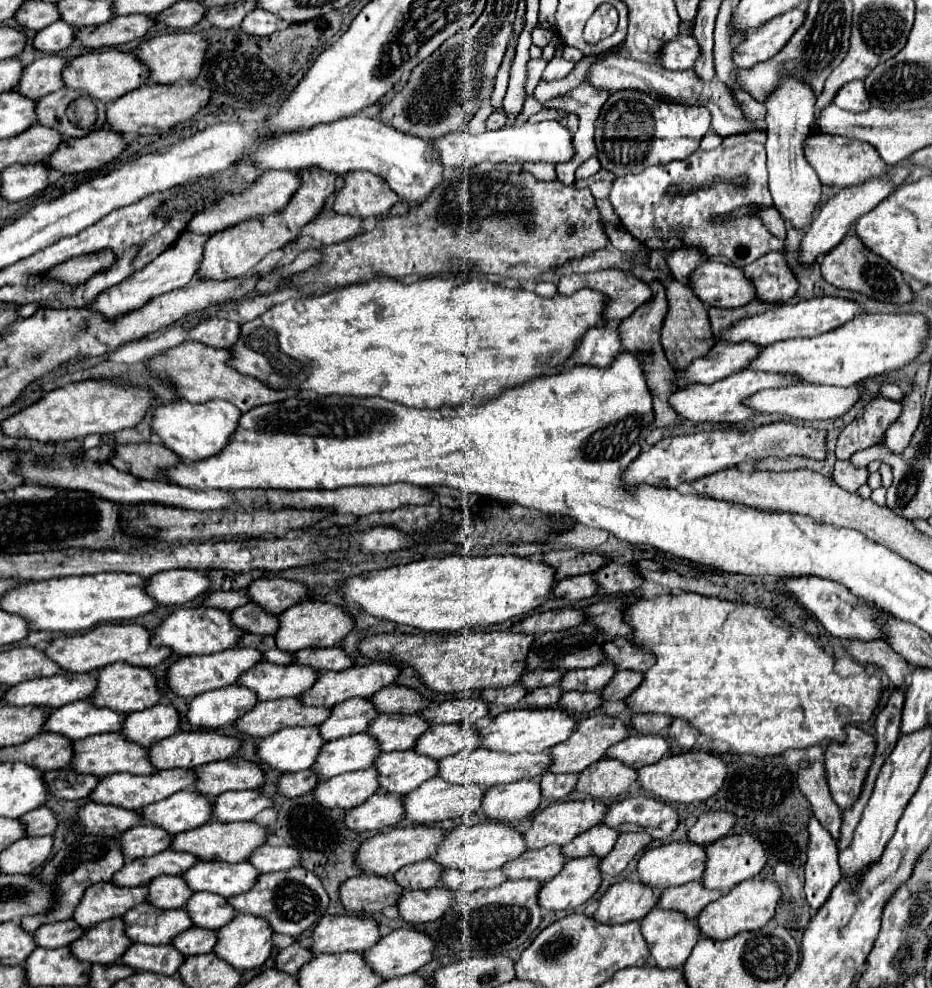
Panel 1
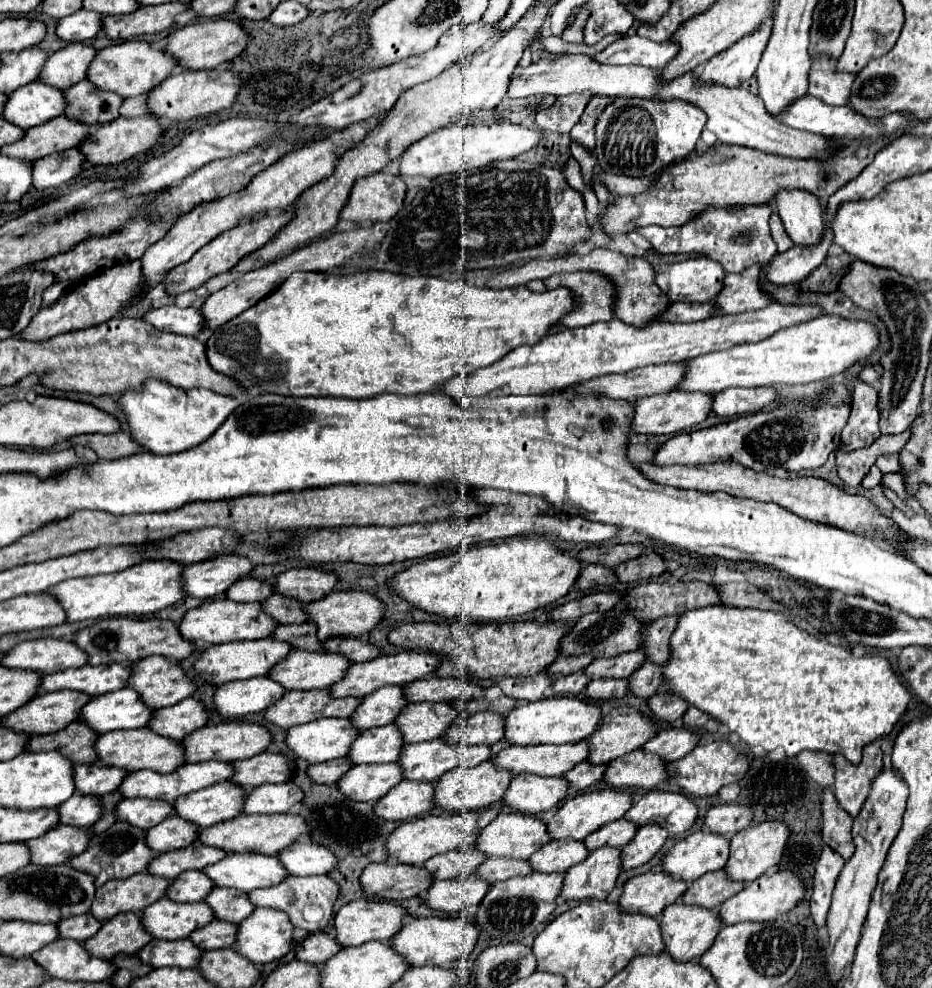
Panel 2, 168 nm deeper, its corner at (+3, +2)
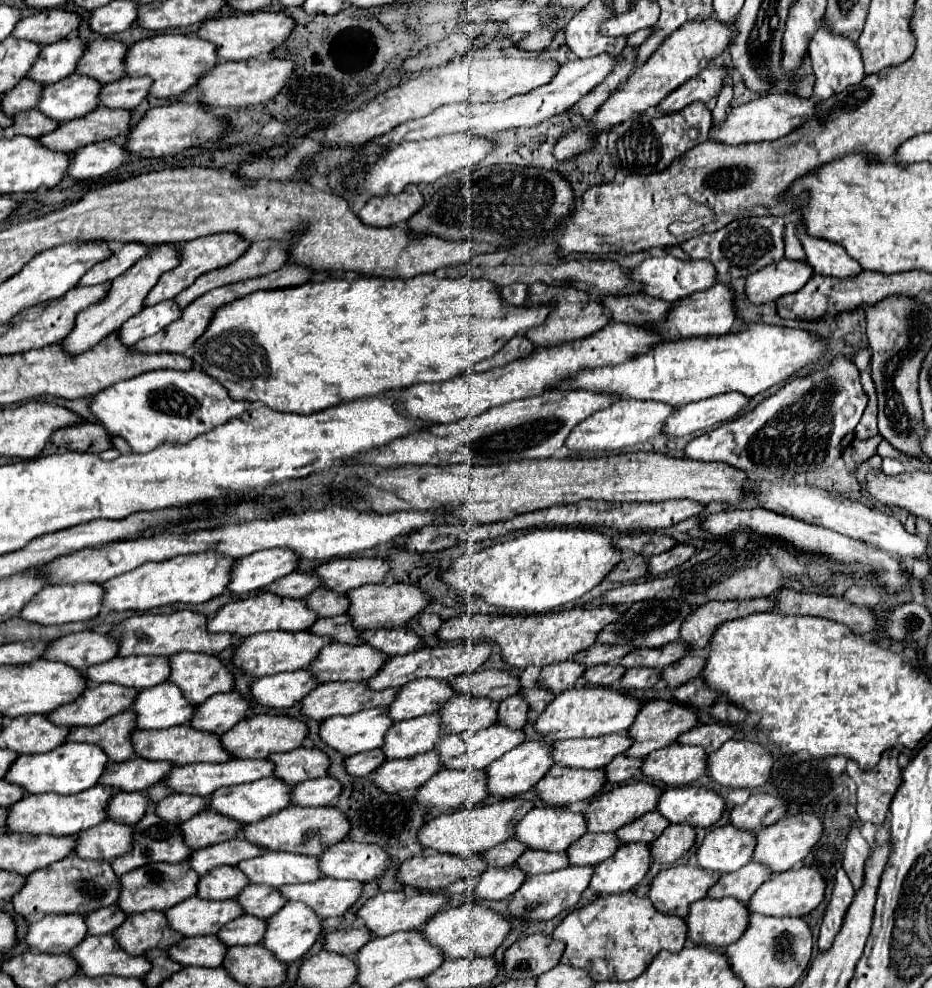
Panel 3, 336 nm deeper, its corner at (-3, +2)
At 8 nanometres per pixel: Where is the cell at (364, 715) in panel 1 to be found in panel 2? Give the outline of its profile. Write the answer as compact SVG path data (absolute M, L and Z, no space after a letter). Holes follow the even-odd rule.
M398 685L382 687L374 693L368 693L366 697L362 697L360 705L356 707L356 711L348 719L360 731L370 729L370 727L388 725L402 711L402 707L406 703L408 701L404 701L402 687L398 687Z

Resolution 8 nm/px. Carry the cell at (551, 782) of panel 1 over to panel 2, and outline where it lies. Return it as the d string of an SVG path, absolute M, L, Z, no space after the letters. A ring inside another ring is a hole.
M580 763L568 773L562 775L562 779L568 783L568 789L572 793L588 789L592 783L602 779L602 773L606 771L606 765L590 765L590 763Z

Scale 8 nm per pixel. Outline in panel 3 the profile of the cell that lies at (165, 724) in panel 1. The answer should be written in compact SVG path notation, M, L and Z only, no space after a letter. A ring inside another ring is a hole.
M236 691L230 693L218 693L196 707L196 713L188 725L200 731L210 731L224 735L228 729L232 729L236 723L248 717L248 711L252 709L252 703L242 697Z

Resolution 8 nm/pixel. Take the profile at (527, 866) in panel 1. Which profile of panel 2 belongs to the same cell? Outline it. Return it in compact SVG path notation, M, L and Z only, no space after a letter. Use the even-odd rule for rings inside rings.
M560 839L550 841L548 845L542 845L528 863L532 865L532 871L540 873L564 873L572 865L584 861L588 857L588 851L582 841L572 839Z

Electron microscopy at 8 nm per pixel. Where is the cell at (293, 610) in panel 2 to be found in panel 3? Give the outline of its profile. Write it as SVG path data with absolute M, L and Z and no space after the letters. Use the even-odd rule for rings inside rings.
M320 587L314 593L306 597L308 607L314 609L320 617L334 617L334 615L344 615L350 607L348 595L338 595L332 589Z

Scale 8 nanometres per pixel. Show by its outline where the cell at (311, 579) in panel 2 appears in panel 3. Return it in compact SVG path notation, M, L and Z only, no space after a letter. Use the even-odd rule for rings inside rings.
M358 557L358 559L332 559L322 563L314 573L322 579L324 587L336 593L348 593L354 587L366 583L382 583L390 571L390 563L378 557Z

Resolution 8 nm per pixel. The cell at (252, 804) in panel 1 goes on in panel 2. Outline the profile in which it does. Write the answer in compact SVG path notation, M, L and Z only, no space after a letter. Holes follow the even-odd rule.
M294 783L260 785L246 791L242 813L284 813L300 803L304 793Z

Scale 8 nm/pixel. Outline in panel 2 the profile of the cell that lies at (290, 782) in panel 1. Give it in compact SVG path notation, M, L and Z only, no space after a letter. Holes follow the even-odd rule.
M342 757L342 759L336 759L336 761L326 761L326 763L310 765L308 771L306 771L306 775L314 783L334 785L344 775L344 771L348 771L348 769L350 769L350 761L346 757Z

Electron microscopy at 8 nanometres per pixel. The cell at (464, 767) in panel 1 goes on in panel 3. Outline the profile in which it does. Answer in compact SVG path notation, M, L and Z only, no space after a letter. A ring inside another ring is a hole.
M614 733L590 739L566 739L554 743L554 761L558 765L596 769L608 765L616 755L630 749L634 739L628 733Z

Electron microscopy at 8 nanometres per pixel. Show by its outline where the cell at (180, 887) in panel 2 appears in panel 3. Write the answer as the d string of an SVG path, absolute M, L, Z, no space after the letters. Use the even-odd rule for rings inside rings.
M218 867L200 877L198 897L202 899L234 899L250 881L238 867Z

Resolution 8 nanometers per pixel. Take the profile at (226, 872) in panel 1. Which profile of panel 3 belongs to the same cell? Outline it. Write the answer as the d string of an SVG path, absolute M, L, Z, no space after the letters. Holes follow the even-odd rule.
M266 851L260 857L238 863L238 867L248 875L252 884L270 885L276 888L316 881L322 877L318 869L318 857L296 853Z

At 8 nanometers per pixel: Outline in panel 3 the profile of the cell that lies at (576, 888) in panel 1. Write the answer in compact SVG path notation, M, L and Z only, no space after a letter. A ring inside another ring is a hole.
M626 843L618 851L594 867L594 877L590 887L600 895L626 893L632 891L648 873L650 845L646 843Z

